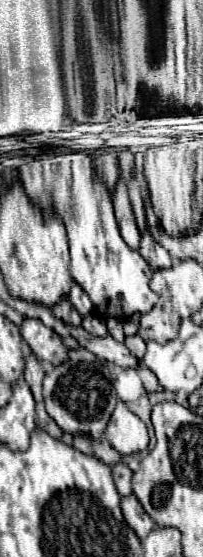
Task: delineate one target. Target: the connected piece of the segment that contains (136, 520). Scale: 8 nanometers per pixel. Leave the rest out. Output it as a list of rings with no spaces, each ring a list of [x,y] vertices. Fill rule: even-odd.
[[[134,494],[122,498],[122,514],[140,540],[144,540],[144,536],[148,536],[148,532],[154,528],[154,520],[144,512],[142,504],[136,500]]]

